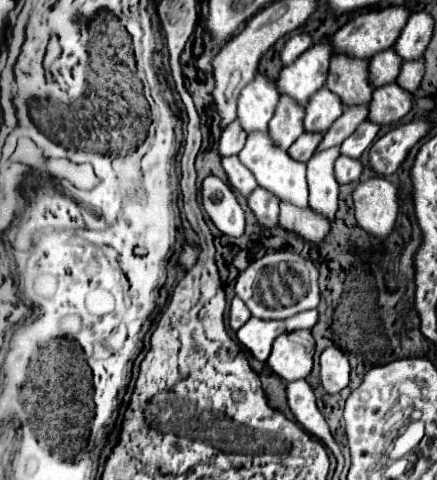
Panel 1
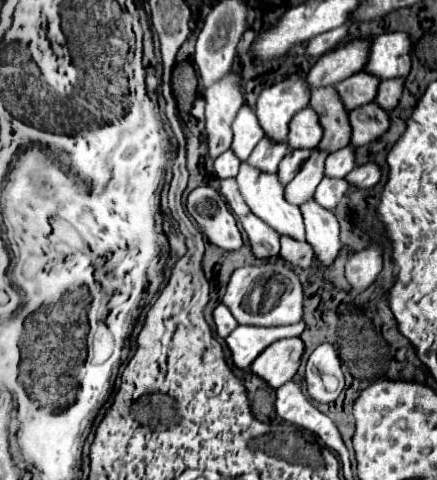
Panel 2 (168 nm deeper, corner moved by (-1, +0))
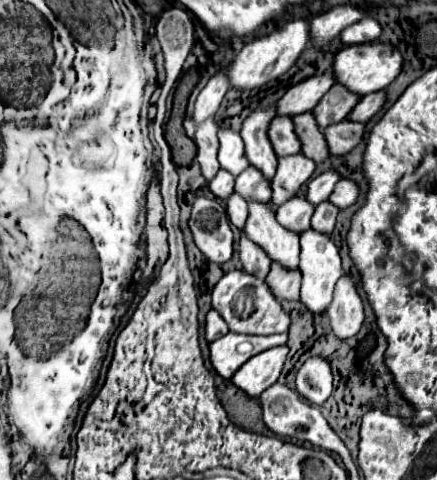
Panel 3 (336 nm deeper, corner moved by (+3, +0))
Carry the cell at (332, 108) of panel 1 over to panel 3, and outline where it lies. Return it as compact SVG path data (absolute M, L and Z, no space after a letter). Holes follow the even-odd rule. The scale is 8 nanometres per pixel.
M280 115L270 123L270 141L278 157L294 155L302 151L302 143L298 143L298 135L294 135L294 123L290 115Z

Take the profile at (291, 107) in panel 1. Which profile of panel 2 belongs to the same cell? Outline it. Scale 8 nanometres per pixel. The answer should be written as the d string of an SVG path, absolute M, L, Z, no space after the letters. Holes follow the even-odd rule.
M266 137L256 145L252 155L246 159L246 163L262 173L274 173L278 169L280 159L290 151L288 143L270 143Z

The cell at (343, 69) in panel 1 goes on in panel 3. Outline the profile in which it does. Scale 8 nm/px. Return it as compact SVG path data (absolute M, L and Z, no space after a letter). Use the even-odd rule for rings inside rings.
M306 111L302 115L296 115L292 121L302 141L302 153L316 163L322 163L324 159L328 159L330 151L326 147L326 137L314 119L314 113Z

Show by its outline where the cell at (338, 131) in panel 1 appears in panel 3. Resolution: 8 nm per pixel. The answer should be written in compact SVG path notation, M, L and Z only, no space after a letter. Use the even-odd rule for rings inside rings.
M304 193L294 195L294 199L282 203L276 211L278 223L282 223L286 229L292 229L296 233L302 233L304 229L310 227L310 217L314 213L312 203L308 203Z

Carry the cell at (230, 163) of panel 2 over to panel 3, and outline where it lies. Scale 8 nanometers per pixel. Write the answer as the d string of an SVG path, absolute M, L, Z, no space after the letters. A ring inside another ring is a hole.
M220 169L218 175L208 183L208 189L218 199L228 199L228 195L234 191L234 175L230 175L226 169Z

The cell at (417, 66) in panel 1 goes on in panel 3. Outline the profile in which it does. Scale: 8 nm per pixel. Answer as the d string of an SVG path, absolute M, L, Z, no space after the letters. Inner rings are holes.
M376 91L374 95L364 95L360 99L360 103L354 107L354 111L350 113L350 119L354 121L370 121L382 107L386 105L386 91Z

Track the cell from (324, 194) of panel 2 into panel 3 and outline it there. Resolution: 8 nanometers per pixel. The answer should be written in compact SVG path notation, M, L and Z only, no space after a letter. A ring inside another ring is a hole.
M330 201L326 203L320 203L312 215L312 227L320 233L326 233L330 235L332 229L334 229L334 223L336 223L336 215L338 215L338 209L332 207Z

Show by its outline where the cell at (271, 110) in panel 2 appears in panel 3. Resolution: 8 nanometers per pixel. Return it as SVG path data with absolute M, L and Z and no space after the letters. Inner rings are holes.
M274 105L258 107L244 119L244 125L240 131L246 143L246 155L250 165L258 167L268 179L274 177L274 171L278 165L274 149L270 147L270 137L266 135L266 127L270 127L274 117L276 117Z

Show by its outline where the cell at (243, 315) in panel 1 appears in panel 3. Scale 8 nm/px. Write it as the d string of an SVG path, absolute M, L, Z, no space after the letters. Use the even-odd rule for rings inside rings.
M210 309L208 315L206 315L206 339L212 343L214 339L218 339L218 337L222 337L226 333L228 333L226 321L214 309Z

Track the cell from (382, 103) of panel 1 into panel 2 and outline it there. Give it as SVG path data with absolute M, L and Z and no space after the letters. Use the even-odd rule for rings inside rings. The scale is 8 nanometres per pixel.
M376 103L362 105L350 113L350 127L352 127L350 143L354 147L370 145L390 127L388 113L382 111Z

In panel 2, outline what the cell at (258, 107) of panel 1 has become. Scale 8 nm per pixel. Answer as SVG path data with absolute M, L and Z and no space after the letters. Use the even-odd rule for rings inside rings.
M244 105L234 123L232 123L232 153L240 159L240 161L246 161L252 153L252 149L258 145L258 141L264 137L262 135L262 127L258 127L258 121L254 119L254 107L248 107Z

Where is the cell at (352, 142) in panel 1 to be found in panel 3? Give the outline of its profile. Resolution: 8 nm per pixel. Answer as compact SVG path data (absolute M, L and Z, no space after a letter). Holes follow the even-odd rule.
M326 169L318 177L312 177L310 183L306 185L306 197L312 205L318 205L326 201L334 189L334 185L340 181L340 173L336 169Z

